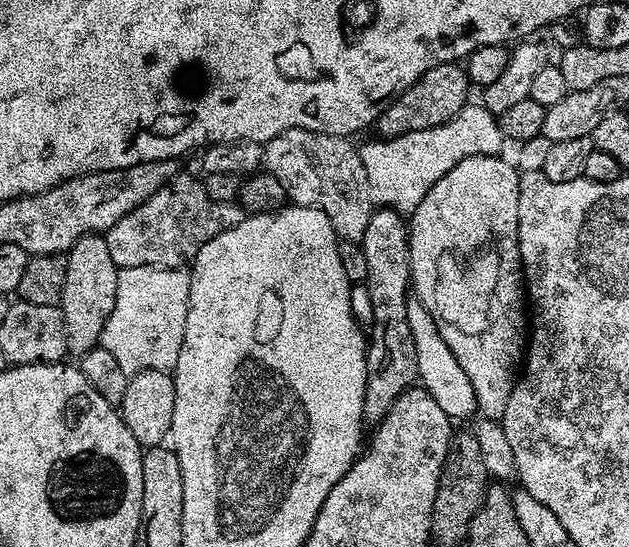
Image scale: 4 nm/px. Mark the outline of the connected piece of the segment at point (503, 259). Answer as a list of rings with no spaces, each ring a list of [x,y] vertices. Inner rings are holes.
[[[499,154],[490,156],[472,156],[454,165],[444,177],[422,198],[415,212],[410,215],[408,223],[408,248],[410,249],[410,269],[412,270],[411,290],[426,305],[430,317],[434,317],[434,325],[438,325],[438,333],[442,333],[442,341],[450,345],[450,353],[458,357],[458,365],[462,365],[466,377],[470,377],[470,385],[474,385],[474,397],[479,414],[485,419],[503,420],[506,413],[506,401],[510,401],[512,386],[518,378],[518,368],[526,355],[526,280],[520,261],[520,242],[518,241],[518,185],[520,171]]]

